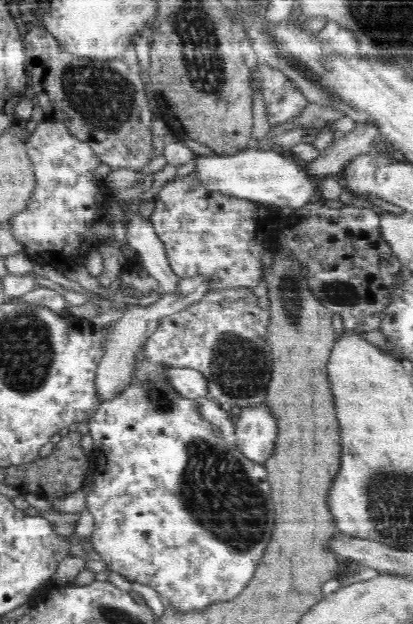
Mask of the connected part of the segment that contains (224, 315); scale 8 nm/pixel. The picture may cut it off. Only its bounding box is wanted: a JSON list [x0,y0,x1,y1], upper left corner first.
[144,288,272,409]

